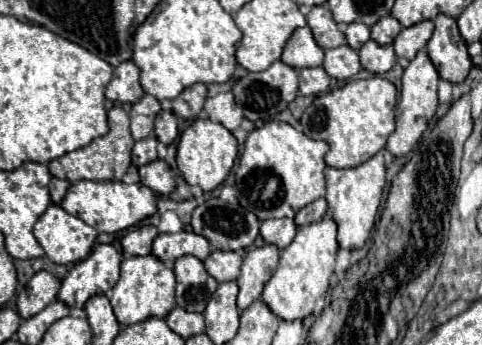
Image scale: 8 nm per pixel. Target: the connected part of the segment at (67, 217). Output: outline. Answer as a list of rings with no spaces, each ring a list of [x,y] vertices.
[[[52,203],[34,225],[34,237],[50,261],[68,265],[90,255],[98,231]]]

